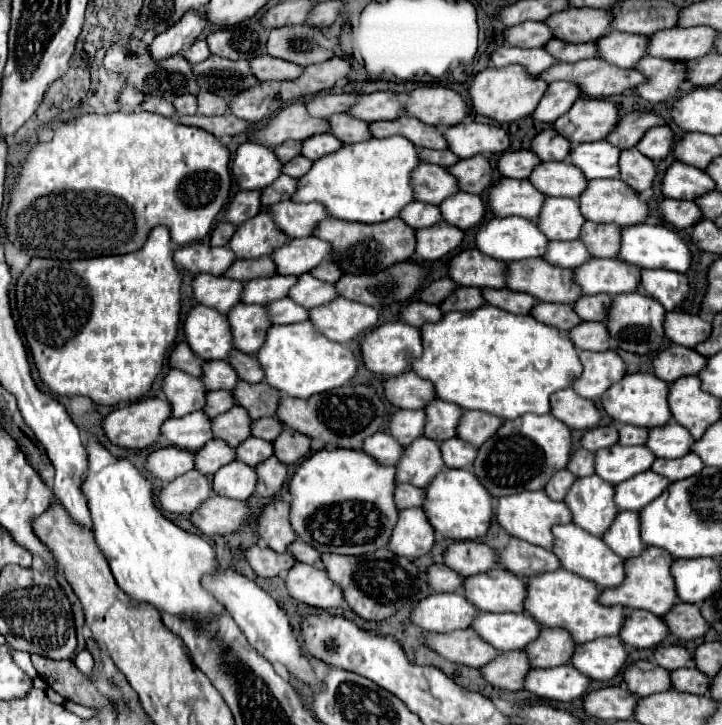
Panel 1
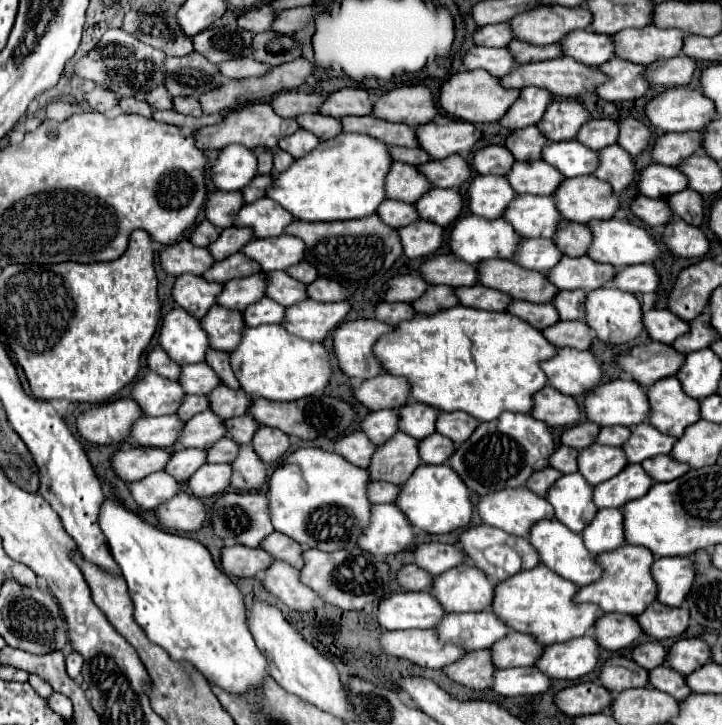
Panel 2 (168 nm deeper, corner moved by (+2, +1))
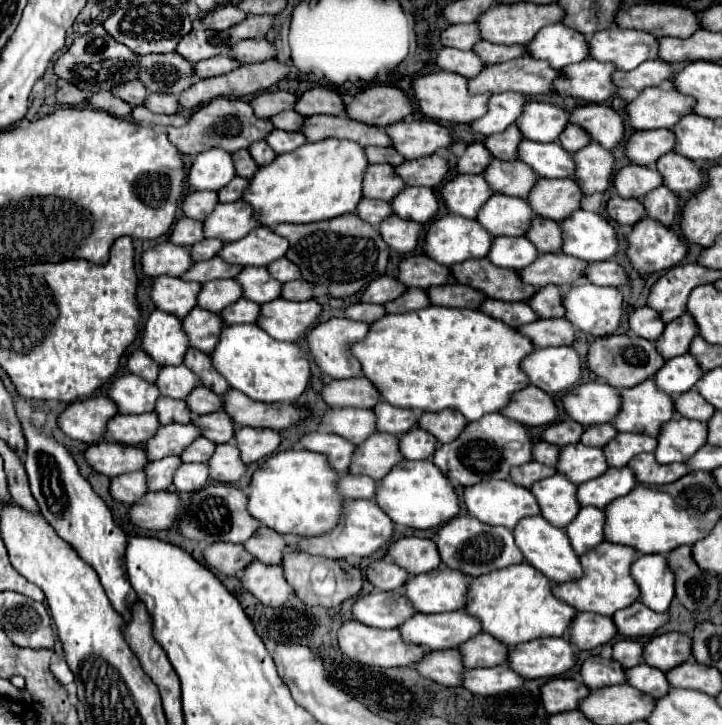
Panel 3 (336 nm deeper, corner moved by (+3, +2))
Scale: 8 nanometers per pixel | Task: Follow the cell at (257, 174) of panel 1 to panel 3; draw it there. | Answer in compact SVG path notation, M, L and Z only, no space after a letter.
M214 148L198 154L190 166L188 182L194 190L222 190L236 176L232 154Z

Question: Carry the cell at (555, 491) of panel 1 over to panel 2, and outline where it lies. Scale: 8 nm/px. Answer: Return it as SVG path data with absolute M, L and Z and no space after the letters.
M545 467L543 471L537 471L537 473L527 481L527 487L529 487L533 493L545 497L545 495L547 495L547 489L549 489L561 475L563 475L563 473L561 473L561 471L555 471L553 467Z

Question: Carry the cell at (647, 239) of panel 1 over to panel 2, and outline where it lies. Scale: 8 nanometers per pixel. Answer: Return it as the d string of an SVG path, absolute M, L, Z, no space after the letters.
M601 219L601 221L591 221L587 227L591 229L593 235L587 257L591 257L597 263L609 263L615 269L623 269L637 263L653 263L655 257L659 255L659 245L653 241L653 237L643 227L637 227L629 221Z

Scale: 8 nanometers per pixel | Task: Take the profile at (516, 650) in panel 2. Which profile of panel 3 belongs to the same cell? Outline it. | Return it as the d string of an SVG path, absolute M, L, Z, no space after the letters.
M486 632L466 642L466 646L460 646L460 650L466 654L468 668L490 668L490 666L506 664L510 654L510 648L504 642L496 640Z

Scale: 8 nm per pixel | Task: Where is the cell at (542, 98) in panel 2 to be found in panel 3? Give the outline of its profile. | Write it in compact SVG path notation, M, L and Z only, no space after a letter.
M516 92L494 94L490 98L490 112L478 118L478 122L472 122L472 128L484 136L504 132L510 124L514 124L522 116L526 104L528 100L524 94Z

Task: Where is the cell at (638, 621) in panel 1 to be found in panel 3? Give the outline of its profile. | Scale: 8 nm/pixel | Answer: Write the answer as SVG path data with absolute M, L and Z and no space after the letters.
M580 612L574 618L574 624L570 628L568 638L580 650L592 650L592 648L608 644L616 634L618 634L618 628L616 628L612 618L606 618L602 614Z

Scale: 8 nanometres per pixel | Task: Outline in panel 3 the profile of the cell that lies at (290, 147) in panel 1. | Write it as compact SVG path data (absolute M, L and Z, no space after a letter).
M238 150L238 152L232 154L232 158L234 158L234 164L236 164L236 168L238 168L238 176L252 178L252 176L256 174L256 170L260 168L260 166L254 162L254 158L250 156L248 150Z

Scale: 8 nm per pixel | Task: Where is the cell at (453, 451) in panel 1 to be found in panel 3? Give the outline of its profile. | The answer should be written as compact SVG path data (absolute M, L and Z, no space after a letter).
M414 428L400 438L400 446L406 460L430 460L438 448L438 440L430 432Z

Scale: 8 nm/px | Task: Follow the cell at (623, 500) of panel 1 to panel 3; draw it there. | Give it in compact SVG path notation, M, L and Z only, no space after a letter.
M630 466L622 468L610 468L610 472L584 482L578 486L578 502L580 506L596 506L606 508L612 500L626 496L636 486L636 474Z

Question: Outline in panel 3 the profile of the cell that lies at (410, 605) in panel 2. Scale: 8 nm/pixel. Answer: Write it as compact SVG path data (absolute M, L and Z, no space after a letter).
M376 592L356 600L354 616L358 622L374 628L396 628L418 614L400 592Z

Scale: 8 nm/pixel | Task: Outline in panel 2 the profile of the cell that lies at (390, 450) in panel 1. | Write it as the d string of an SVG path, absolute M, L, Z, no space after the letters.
M353 431L335 441L335 453L343 455L349 463L363 467L363 469L369 465L369 459L375 453L375 449L377 445L371 443L361 431Z

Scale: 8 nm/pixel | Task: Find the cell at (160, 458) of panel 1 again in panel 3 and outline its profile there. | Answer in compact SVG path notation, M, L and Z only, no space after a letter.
M98 442L90 446L86 450L86 460L96 472L108 478L144 470L146 464L150 462L140 446L124 446L112 442Z

